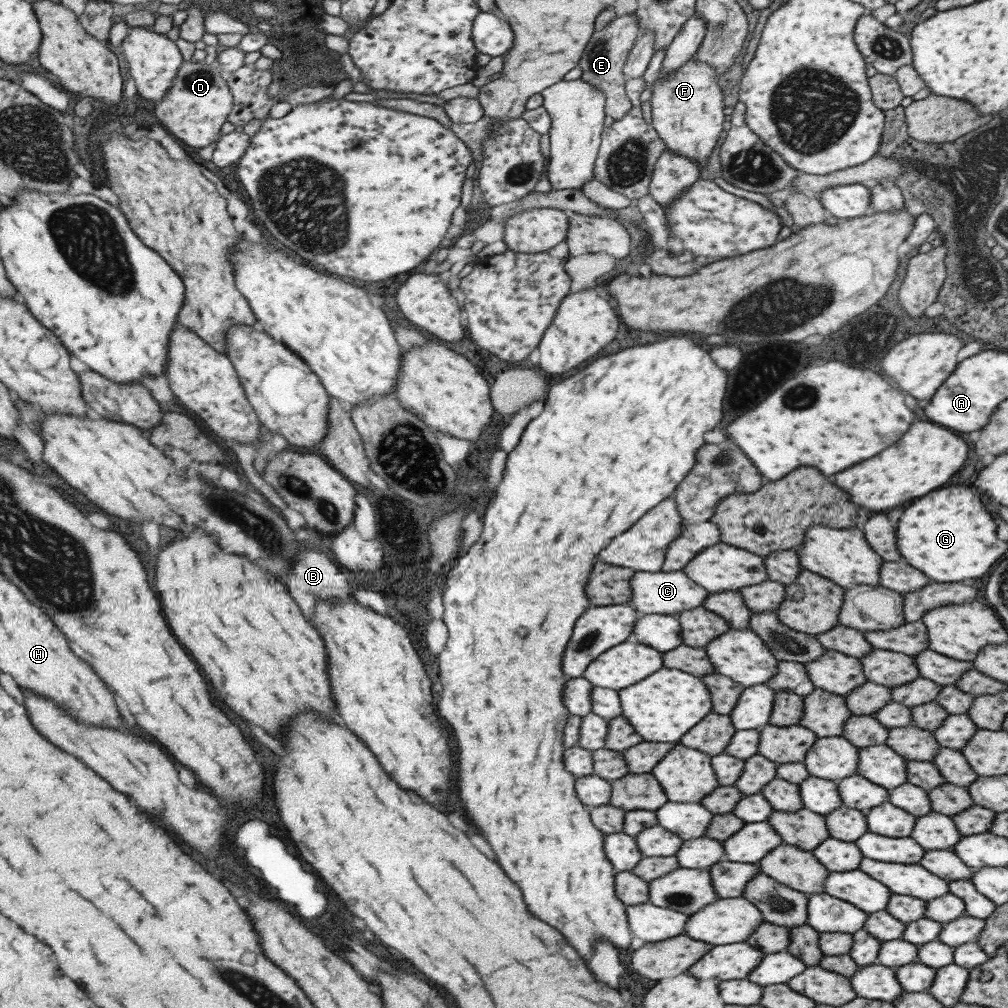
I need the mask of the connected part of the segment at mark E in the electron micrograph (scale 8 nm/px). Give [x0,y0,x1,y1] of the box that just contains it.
[577,13,640,120]

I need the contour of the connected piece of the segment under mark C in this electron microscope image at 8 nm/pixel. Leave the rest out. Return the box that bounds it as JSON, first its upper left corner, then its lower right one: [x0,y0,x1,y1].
[628,570,707,615]

